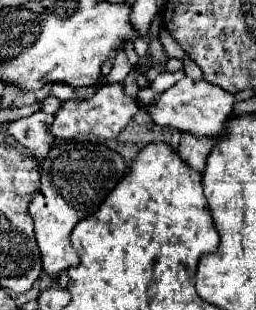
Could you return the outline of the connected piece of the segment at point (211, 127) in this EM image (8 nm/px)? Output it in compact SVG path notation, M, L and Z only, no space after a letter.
M181 78L175 86L165 90L159 98L157 104L147 106L151 118L155 124L175 128L185 134L193 134L197 138L223 138L225 136L225 124L233 118L233 106L235 106L235 96L225 92L219 86L207 84L203 80L191 80L191 78Z

